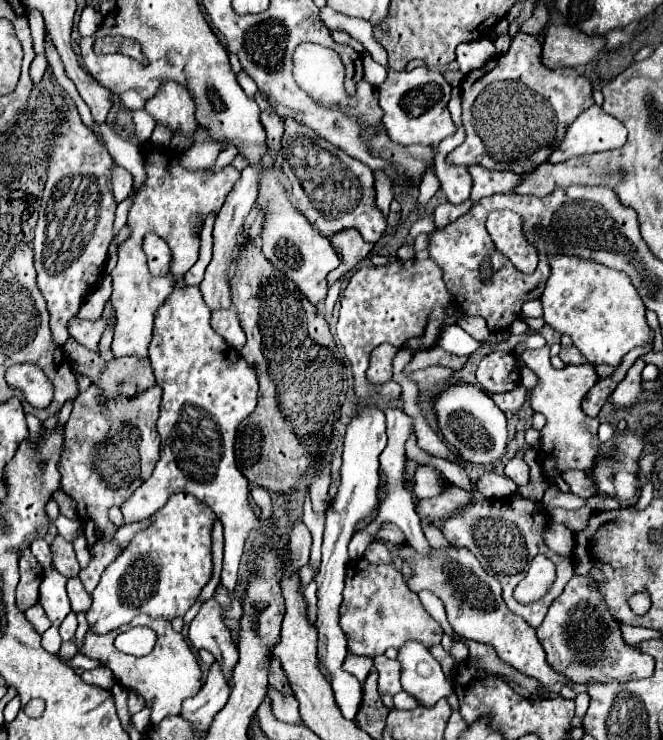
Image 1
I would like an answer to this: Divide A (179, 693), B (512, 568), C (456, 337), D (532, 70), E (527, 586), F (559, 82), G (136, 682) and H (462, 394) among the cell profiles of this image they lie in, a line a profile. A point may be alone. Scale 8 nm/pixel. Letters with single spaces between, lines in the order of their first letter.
A G
B
C
D F
E
H

